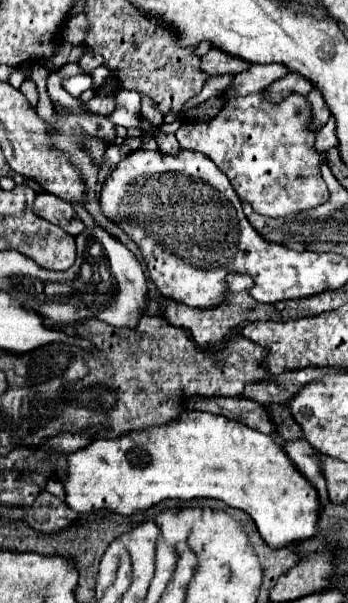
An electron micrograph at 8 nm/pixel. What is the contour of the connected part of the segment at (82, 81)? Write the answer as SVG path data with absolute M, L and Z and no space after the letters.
M75 75L75 77L69 77L67 81L63 81L63 87L73 95L73 97L81 97L87 89L93 89L93 79L91 75Z

